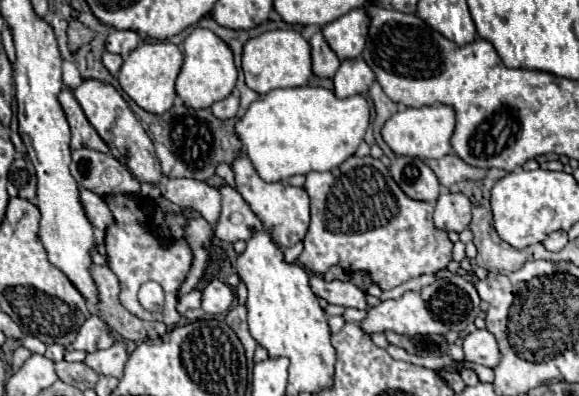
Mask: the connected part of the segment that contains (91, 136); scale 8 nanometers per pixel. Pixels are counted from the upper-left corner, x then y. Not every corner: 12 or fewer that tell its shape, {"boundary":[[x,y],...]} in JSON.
{"boundary":[[68,89],[58,101],[72,129],[72,149],[110,153]]}

